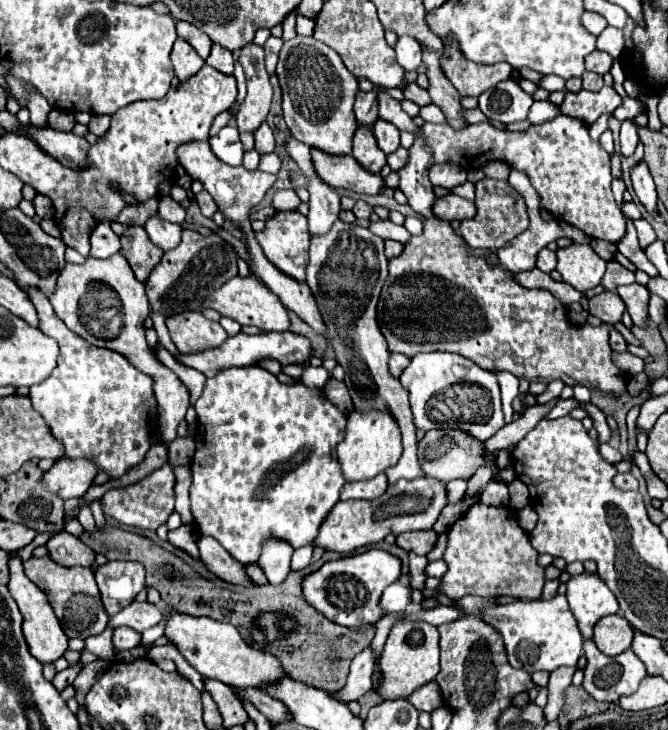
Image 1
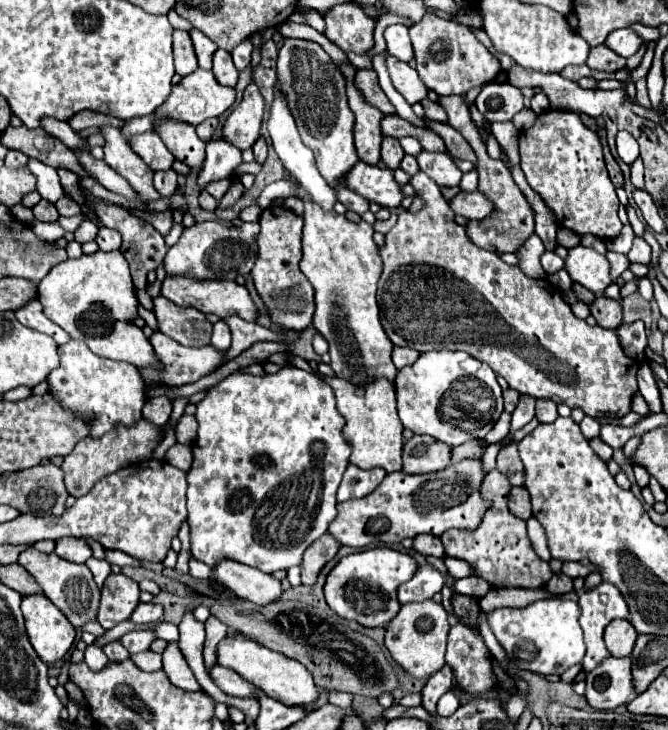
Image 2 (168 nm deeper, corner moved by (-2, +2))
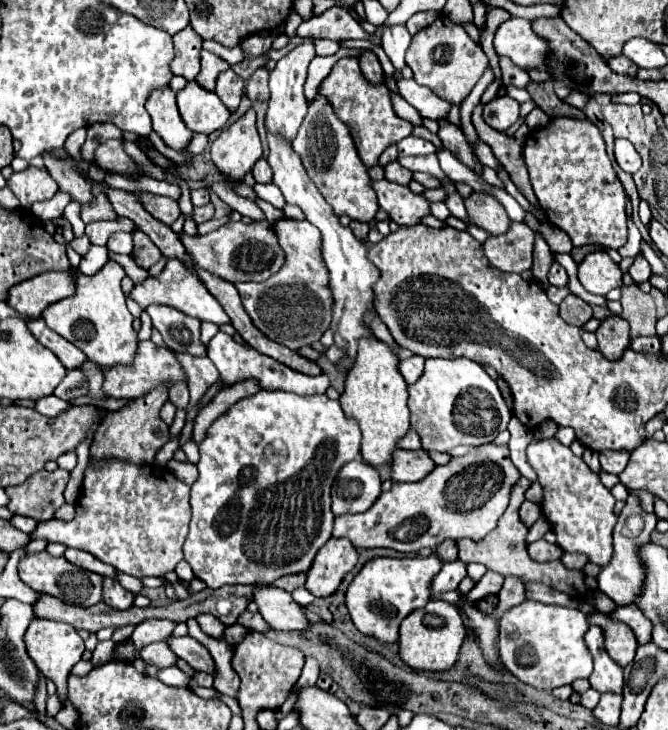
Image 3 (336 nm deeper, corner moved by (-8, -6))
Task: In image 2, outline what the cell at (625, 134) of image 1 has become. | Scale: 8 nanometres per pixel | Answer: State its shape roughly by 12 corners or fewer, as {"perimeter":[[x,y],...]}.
{"perimeter":[[618,131],[618,157],[632,165],[638,157],[638,141],[626,131]]}

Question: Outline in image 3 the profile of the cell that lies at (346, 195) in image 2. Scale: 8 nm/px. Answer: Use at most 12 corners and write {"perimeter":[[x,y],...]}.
{"perimeter":[[324,97],[292,147],[338,217],[378,201],[348,127]]}

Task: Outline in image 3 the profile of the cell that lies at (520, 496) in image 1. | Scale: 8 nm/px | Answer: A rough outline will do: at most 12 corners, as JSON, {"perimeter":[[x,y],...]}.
{"perimeter":[[524,501],[520,519],[526,527],[540,517],[536,503]]}

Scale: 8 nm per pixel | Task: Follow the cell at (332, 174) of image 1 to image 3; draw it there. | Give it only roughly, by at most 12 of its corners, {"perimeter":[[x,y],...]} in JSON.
{"perimeter":[[372,181],[378,205],[400,227],[430,215],[430,201],[406,185]]}

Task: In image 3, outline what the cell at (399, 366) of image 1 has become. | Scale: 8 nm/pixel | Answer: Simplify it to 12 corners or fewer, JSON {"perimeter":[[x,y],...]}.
{"perimeter":[[424,357],[400,361],[400,373],[410,385],[420,379]]}

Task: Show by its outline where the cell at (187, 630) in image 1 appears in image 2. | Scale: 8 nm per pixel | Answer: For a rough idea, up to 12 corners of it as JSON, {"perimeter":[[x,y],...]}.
{"perimeter":[[224,637],[216,661],[284,705],[312,703],[312,673],[248,637]]}

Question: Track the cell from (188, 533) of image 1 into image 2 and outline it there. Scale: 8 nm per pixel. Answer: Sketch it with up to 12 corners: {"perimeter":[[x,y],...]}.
{"perimeter":[[190,557],[190,575],[196,579],[208,579],[210,567]]}

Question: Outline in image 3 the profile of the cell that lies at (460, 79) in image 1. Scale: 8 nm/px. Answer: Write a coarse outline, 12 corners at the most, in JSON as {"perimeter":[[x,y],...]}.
{"perimeter":[[440,15],[412,37],[416,83],[460,105],[488,67]]}

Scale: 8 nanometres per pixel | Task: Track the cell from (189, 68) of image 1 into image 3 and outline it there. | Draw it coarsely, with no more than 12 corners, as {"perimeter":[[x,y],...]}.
{"perimeter":[[186,27],[172,37],[172,73],[192,81],[202,37]]}

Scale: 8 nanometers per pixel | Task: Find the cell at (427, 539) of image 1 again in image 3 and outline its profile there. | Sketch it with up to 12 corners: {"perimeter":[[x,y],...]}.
{"perimeter":[[444,541],[438,547],[442,561],[458,559],[456,541]]}

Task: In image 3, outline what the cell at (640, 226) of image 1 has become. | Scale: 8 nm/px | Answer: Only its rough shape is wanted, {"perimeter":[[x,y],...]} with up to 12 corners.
{"perimeter":[[642,255],[628,269],[634,283],[648,281],[650,265]]}

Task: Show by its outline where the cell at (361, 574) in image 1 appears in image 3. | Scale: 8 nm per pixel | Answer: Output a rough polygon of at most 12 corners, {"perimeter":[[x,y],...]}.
{"perimeter":[[378,557],[346,591],[356,629],[396,643],[442,561]]}

